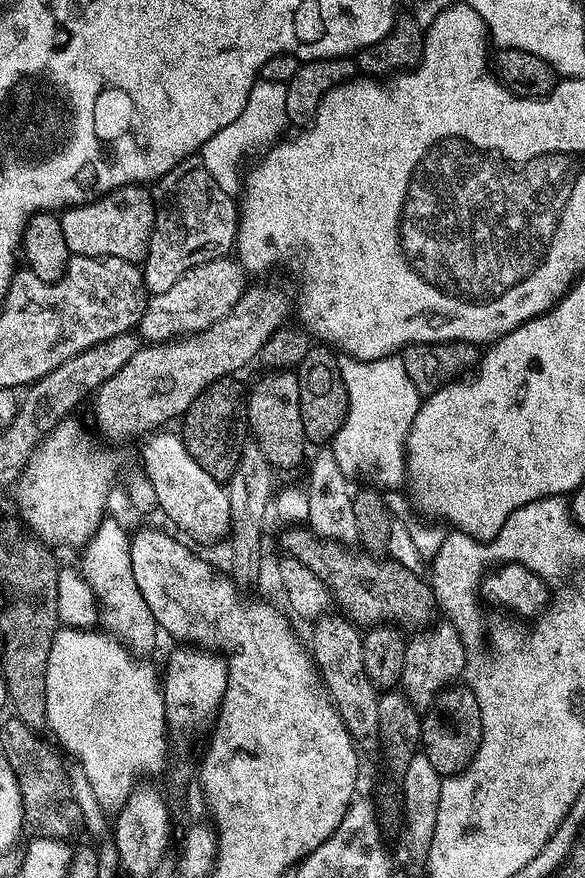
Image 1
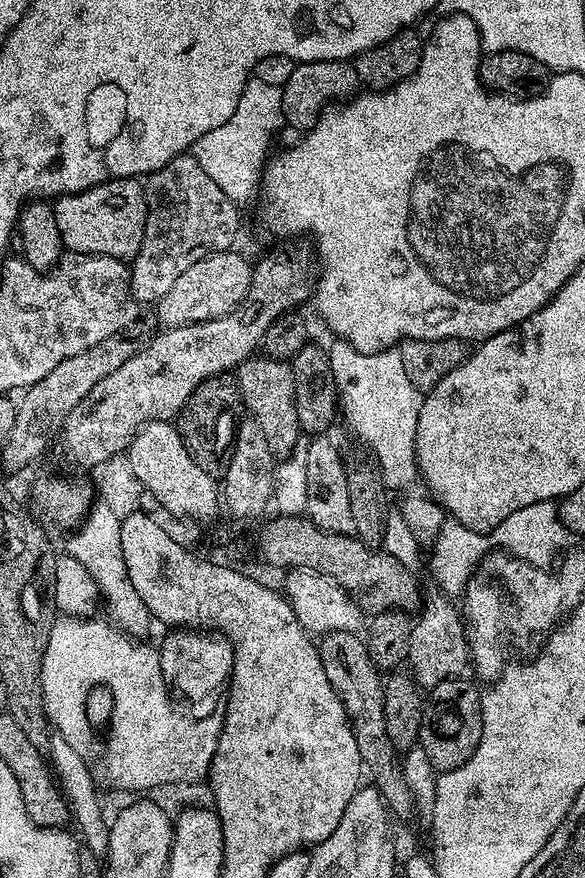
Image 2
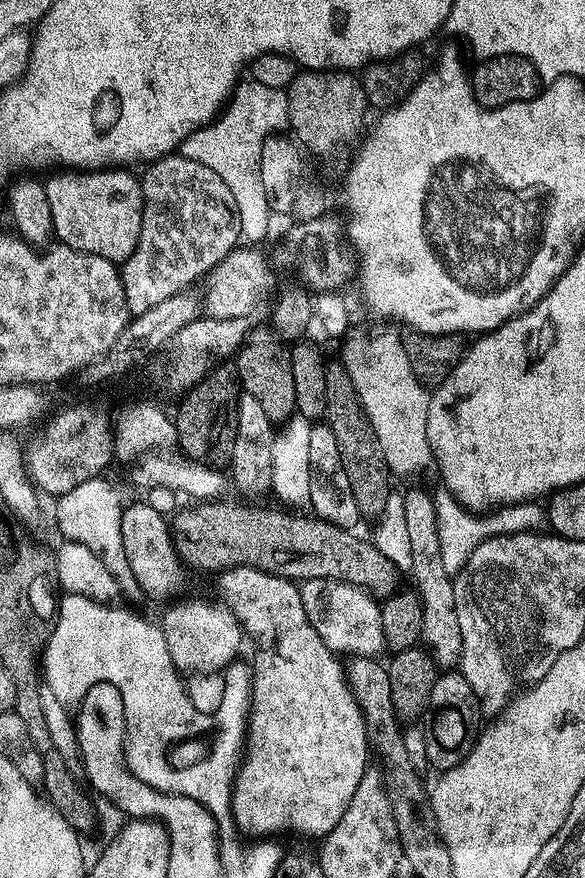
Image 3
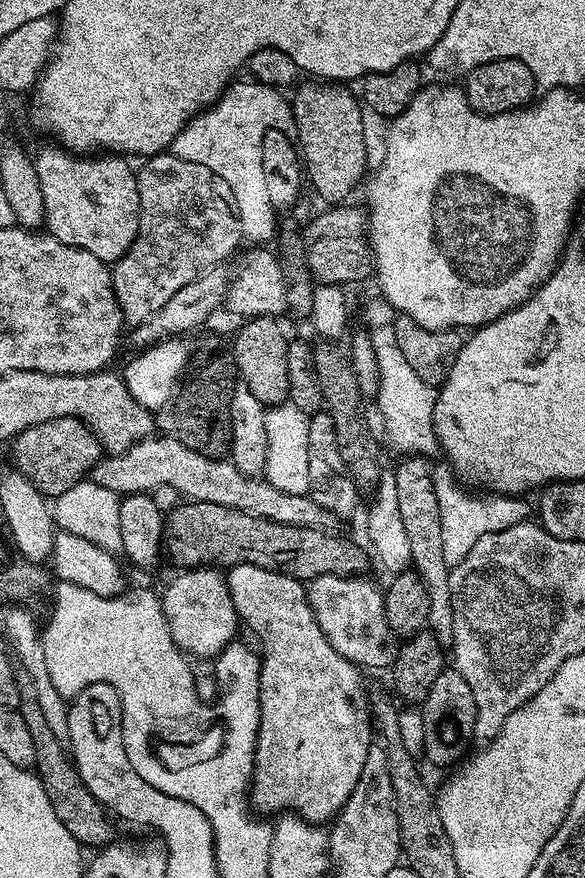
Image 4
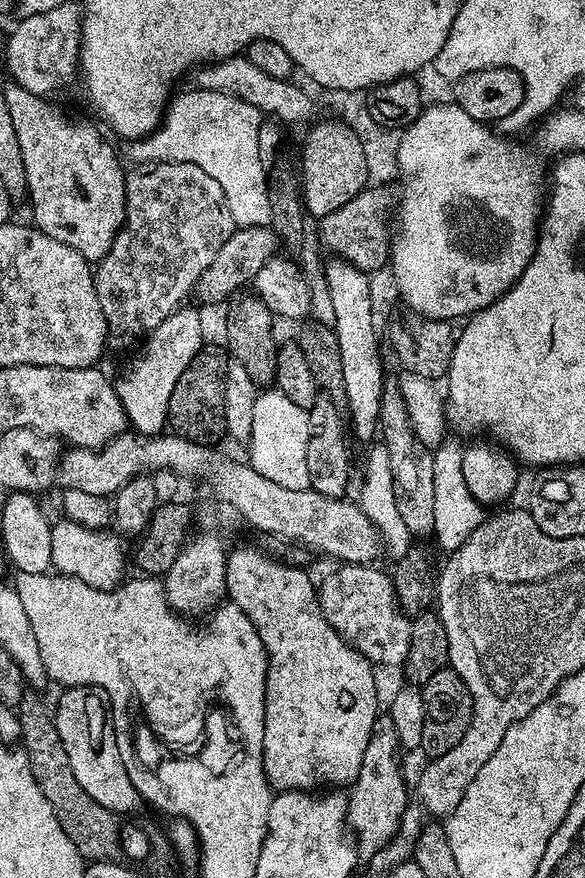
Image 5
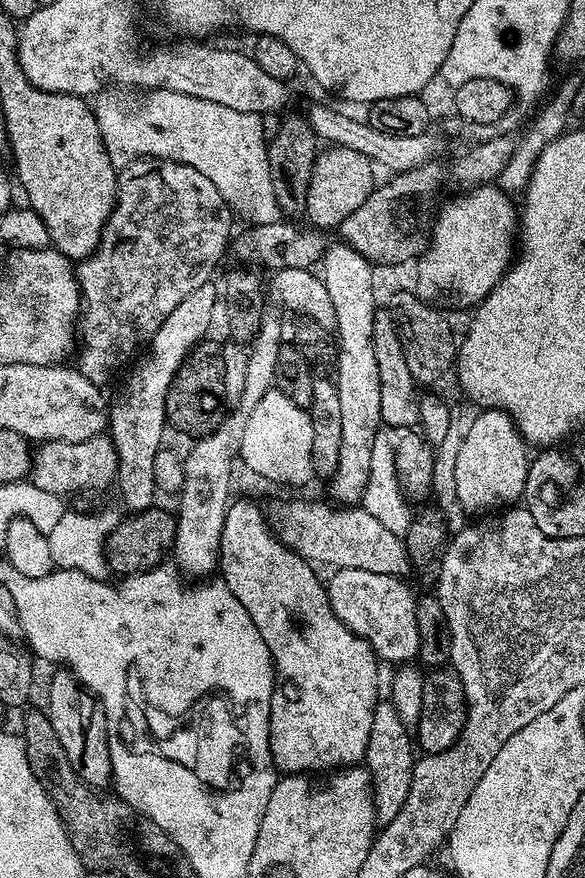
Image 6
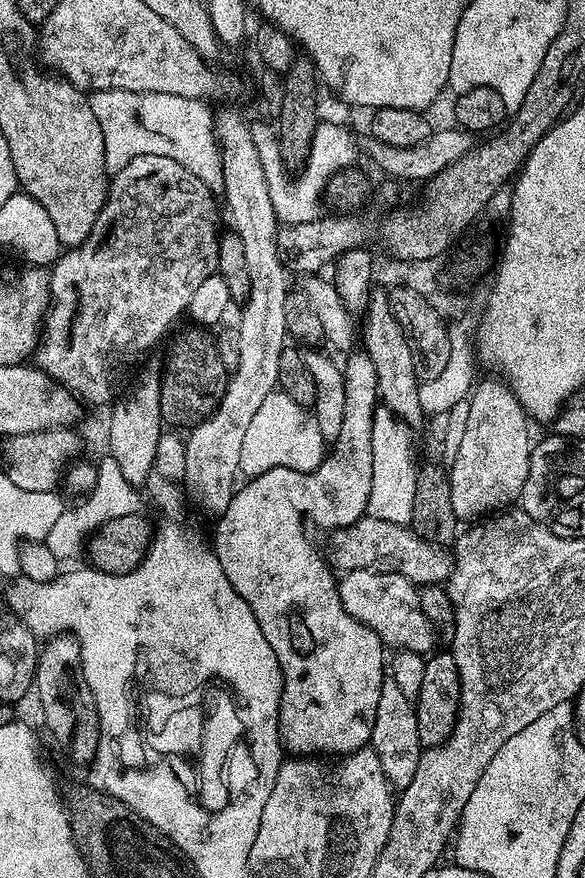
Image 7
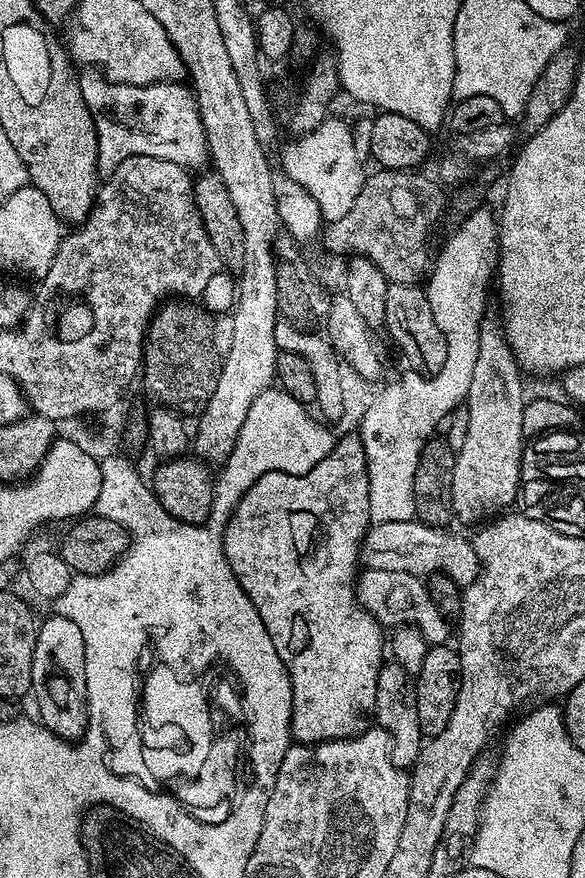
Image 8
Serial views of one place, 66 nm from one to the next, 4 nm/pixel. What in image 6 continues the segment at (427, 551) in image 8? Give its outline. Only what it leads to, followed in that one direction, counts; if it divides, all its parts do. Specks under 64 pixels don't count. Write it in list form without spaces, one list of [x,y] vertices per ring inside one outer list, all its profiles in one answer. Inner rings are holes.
[[[288,500],[274,516],[274,531],[293,552],[313,565],[325,564],[328,570],[338,568],[353,568],[354,570],[371,570],[373,574],[390,574],[401,578],[410,572],[408,549],[404,541],[390,532],[373,514],[368,513],[362,506],[333,506],[323,504],[320,500]]]

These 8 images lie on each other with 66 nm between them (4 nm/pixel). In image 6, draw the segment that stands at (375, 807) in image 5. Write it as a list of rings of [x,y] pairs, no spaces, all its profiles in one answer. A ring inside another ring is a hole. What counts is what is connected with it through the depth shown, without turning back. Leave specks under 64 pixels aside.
[[[391,702],[377,703],[374,722],[370,722],[370,742],[366,746],[363,763],[372,775],[372,801],[376,807],[376,819],[381,825],[389,824],[394,814],[402,810],[406,794],[410,794],[412,767],[417,759],[413,733],[404,725],[402,718],[398,718],[398,710],[394,710]]]

